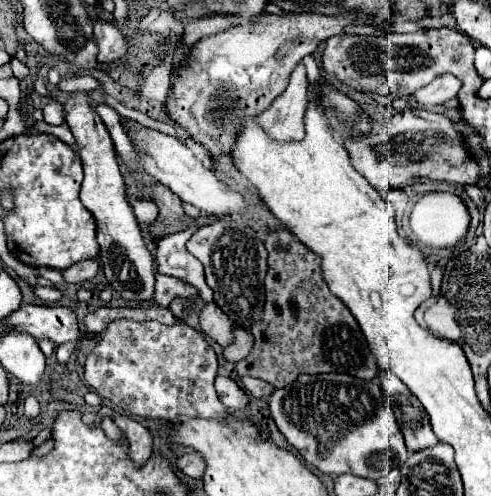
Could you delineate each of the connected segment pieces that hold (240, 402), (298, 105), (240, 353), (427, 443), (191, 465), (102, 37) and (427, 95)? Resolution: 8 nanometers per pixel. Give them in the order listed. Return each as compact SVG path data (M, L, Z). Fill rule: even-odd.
M219 374L215 378L215 390L219 394L219 400L231 410L231 412L239 412L247 406L247 396L245 392L229 378L229 376L223 376Z
M303 62L291 72L289 84L281 96L273 100L273 104L257 116L257 122L263 130L279 140L301 140L303 138L303 114L307 106L307 78Z
M235 328L235 330L233 330L233 342L231 342L227 348L223 348L223 356L225 356L225 360L229 360L229 362L239 362L239 360L243 360L243 358L249 354L251 346L253 346L251 334L245 332L245 330Z
M381 372L381 386L395 412L407 448L411 452L417 452L421 448L431 448L433 444L437 444L439 440L431 430L427 412L423 410L419 400L405 388L405 384L397 380L395 374Z
M191 452L191 454L183 454L177 460L177 466L189 478L201 478L203 476L203 470L205 470L205 460L201 460L201 454Z
M97 22L93 28L93 42L99 48L97 54L97 62L105 64L105 62L113 62L117 58L121 58L127 52L127 42L125 36L109 22Z
M443 74L439 78L435 78L431 84L419 88L417 92L413 92L415 96L411 96L409 100L417 106L417 108L431 108L437 104L445 104L447 100L455 98L457 92L461 88L461 82L451 76L451 74Z

